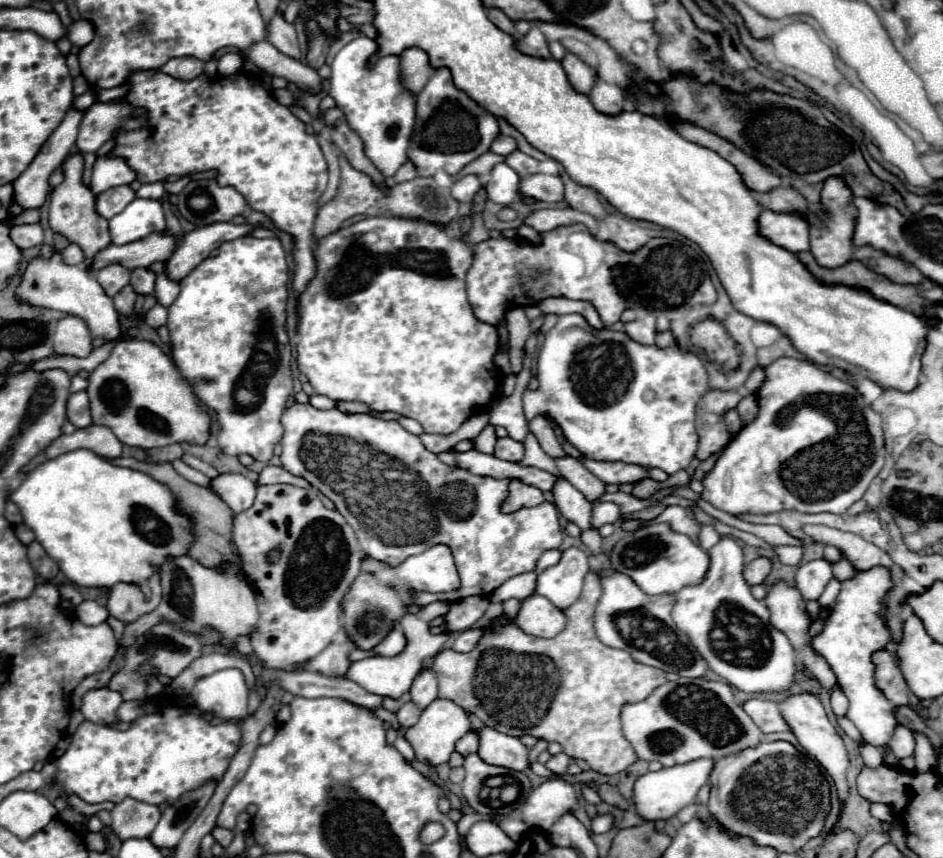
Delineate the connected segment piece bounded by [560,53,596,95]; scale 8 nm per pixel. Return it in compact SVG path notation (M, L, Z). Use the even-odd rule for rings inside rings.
M566 53L560 63L562 63L562 67L566 69L566 75L568 75L572 87L574 87L576 91L588 95L590 89L592 89L592 85L594 85L596 71L594 71L590 65L586 65L586 63L584 63L578 55L574 55L574 53Z

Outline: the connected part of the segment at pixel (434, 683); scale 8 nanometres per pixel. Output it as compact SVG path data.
M430 669L420 673L414 679L414 685L410 689L410 697L412 697L412 703L418 705L418 709L426 709L438 697L438 679Z

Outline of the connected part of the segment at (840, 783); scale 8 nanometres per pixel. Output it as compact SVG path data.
M800 693L800 695L788 695L782 703L780 703L780 711L786 719L786 723L790 725L792 733L798 737L800 745L804 747L806 753L810 753L814 759L820 761L822 767L826 767L826 771L832 775L836 789L838 789L838 797L840 801L846 801L848 797L848 783L846 783L846 767L848 767L848 755L842 743L842 737L838 735L836 727L828 721L826 711L820 703L820 699L812 693Z

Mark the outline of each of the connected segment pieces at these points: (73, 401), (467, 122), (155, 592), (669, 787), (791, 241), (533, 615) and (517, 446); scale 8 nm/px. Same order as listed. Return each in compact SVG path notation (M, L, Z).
M78 391L78 393L70 395L70 399L68 399L68 421L74 423L76 427L88 427L92 423L86 391Z
M440 67L416 97L414 145L408 157L422 177L432 177L440 169L448 175L458 175L464 165L490 149L498 133L498 119L454 85L450 69Z
M158 569L150 577L148 585L150 585L150 591L152 591L148 599L144 595L144 591L140 589L140 585L126 585L126 583L114 585L110 599L108 599L108 605L106 605L110 615L124 621L124 623L132 623L138 617L142 617L144 613L154 611L160 603L160 595L162 595L160 571Z
M698 759L692 763L676 765L676 767L666 767L656 773L646 773L642 775L636 785L634 785L634 801L636 801L636 811L642 819L670 819L674 817L682 807L694 801L698 789L708 783L708 777L714 769L714 759Z
M766 209L760 215L760 233L772 243L792 251L808 251L808 219L802 213L778 213Z
M530 595L522 601L514 623L528 635L554 637L566 627L566 617L546 597Z
M504 437L504 439L498 439L496 443L496 453L494 453L498 459L506 459L506 461L514 461L518 463L524 455L524 443L520 441L514 441L512 437Z

